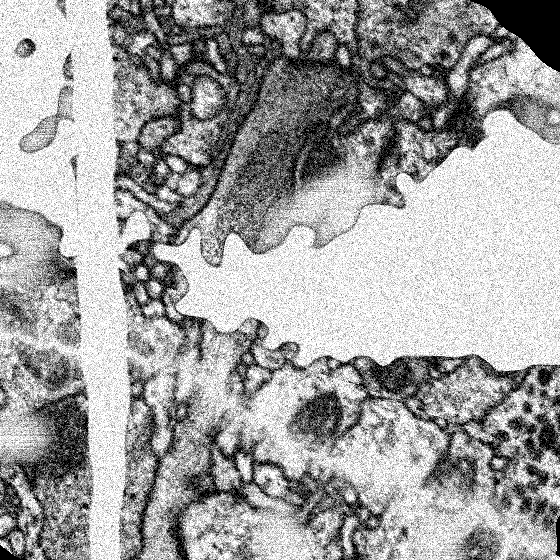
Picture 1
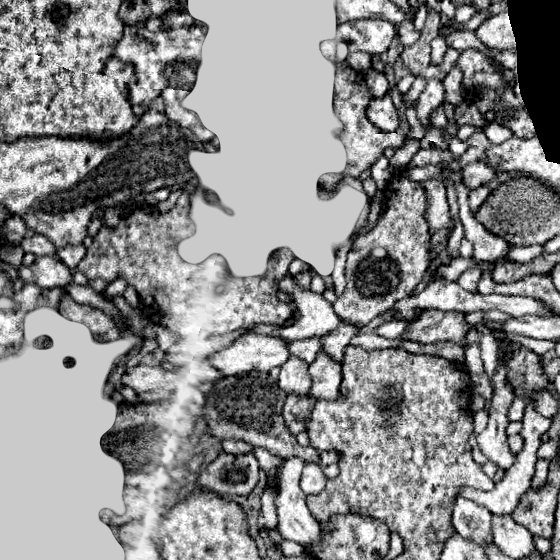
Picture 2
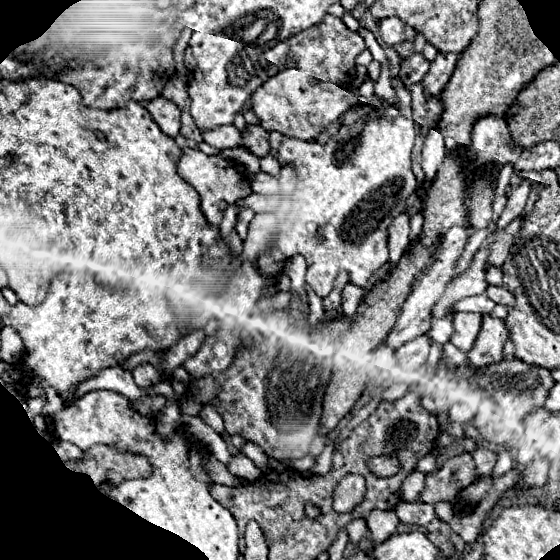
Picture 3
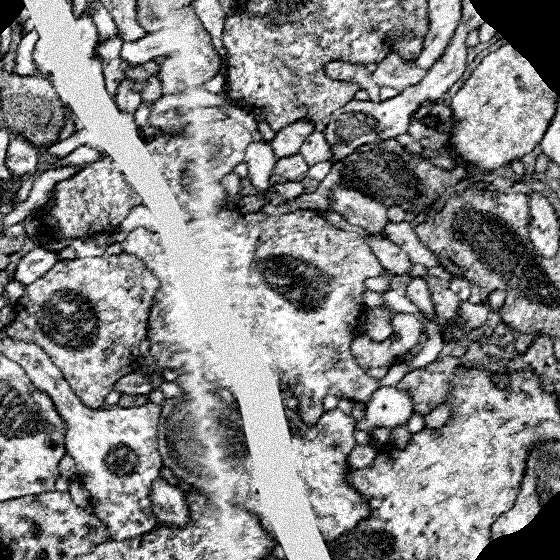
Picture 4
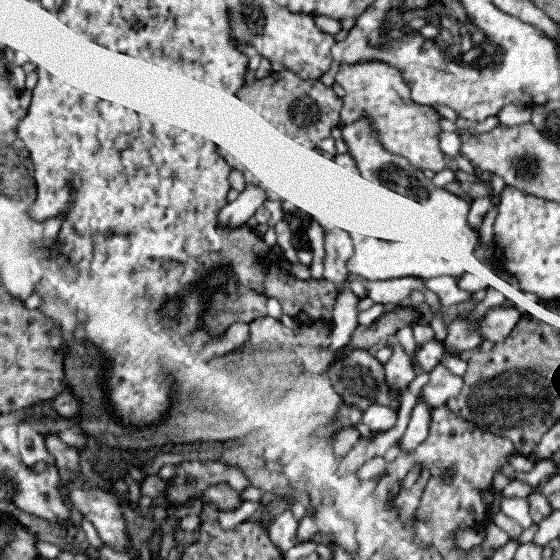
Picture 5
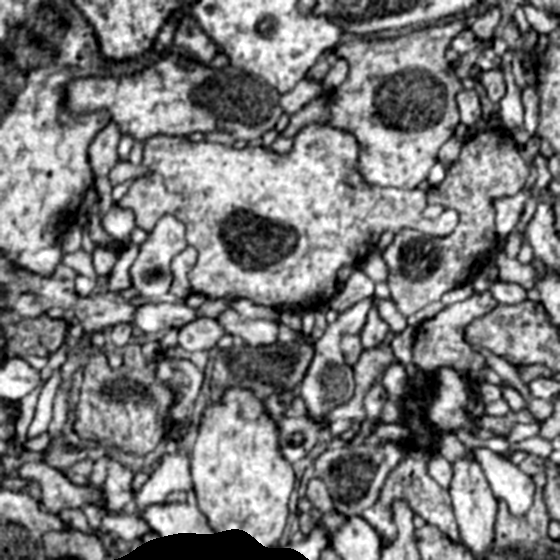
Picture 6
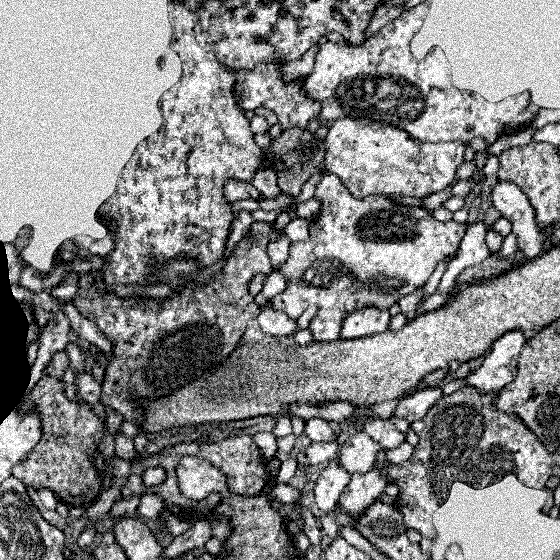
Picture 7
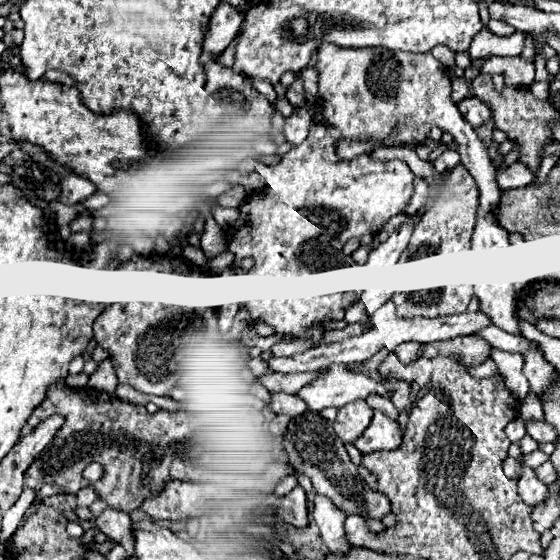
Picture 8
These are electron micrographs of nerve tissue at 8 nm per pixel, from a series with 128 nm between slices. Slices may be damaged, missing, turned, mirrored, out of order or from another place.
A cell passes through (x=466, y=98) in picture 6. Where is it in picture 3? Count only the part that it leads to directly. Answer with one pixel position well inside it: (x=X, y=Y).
(x=394, y=32)

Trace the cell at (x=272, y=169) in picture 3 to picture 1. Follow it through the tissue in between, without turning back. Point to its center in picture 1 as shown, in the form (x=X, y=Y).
(x=348, y=374)

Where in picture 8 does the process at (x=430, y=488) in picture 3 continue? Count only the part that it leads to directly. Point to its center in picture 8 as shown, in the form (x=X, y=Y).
(x=254, y=510)

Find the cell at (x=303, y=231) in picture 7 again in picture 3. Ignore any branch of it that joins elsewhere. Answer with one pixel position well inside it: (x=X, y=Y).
(x=288, y=181)

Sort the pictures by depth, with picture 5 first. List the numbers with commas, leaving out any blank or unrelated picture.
5, 1, 7, 3, 8, 2, 4, 6

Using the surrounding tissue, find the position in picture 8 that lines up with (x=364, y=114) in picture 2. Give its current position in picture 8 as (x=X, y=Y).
(x=445, y=103)

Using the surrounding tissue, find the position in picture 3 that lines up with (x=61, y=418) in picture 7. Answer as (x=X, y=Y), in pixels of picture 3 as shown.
(x=238, y=500)

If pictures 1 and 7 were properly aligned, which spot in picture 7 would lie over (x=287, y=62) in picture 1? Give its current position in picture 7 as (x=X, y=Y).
(x=122, y=429)

